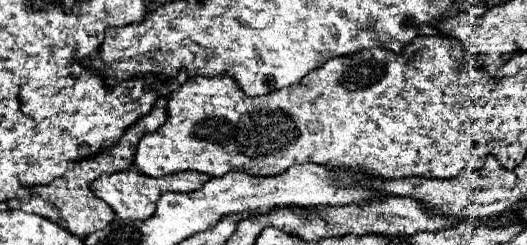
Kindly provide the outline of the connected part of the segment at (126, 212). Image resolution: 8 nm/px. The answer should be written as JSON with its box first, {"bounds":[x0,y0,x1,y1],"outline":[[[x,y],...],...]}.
{"bounds":[91,166,209,220],"outline":[[[137,166],[129,168],[129,170],[123,170],[119,174],[113,174],[113,176],[101,176],[97,182],[91,184],[93,192],[105,200],[119,218],[123,220],[147,220],[153,216],[155,212],[155,204],[157,200],[165,194],[165,192],[191,192],[193,188],[199,188],[201,184],[205,184],[209,180],[207,174],[201,174],[201,172],[177,172],[177,174],[169,174],[169,176],[163,176],[163,178],[151,178],[151,176],[143,176],[139,172]]]}

